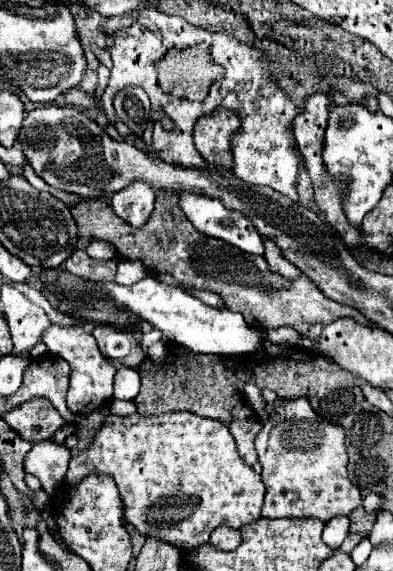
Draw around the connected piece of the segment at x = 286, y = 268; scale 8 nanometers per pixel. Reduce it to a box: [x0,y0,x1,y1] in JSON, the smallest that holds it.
[265,240,301,280]

